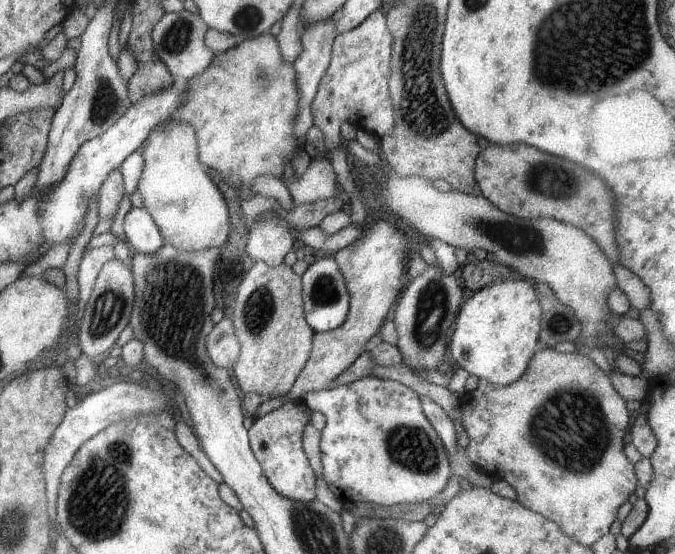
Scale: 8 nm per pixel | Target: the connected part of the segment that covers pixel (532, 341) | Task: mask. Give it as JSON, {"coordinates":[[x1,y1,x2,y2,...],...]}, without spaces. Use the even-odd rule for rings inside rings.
{"coordinates":[[505,277,500,284,486,285,466,300,456,314,457,318,451,332,447,356,452,356,457,366,467,370,470,375,486,379,498,386,509,385,525,373,526,367,536,354,542,313,541,302,538,300,534,282,529,279]]}

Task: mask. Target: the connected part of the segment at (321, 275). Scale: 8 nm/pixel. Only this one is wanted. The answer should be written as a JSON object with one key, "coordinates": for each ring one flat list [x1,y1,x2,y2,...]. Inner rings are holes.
{"coordinates":[[330,256,318,258,301,276,303,282,303,307,306,320,316,333,338,328,347,319,349,292,336,259]]}

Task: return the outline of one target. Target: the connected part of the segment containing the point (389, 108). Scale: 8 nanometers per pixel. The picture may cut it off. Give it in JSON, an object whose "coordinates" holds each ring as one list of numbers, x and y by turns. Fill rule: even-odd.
{"coordinates":[[387,7,376,9,352,30,335,38,331,61,319,82,319,89,311,102,314,125,325,136,327,151,341,141,340,125,349,122,376,138,392,134,395,116,389,91,393,36,387,26]]}

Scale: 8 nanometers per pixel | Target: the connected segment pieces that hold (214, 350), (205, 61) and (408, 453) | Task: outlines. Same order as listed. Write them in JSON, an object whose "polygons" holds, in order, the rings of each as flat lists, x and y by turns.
{"polygons":[[[230,318,220,319,206,335,207,351,212,362,223,369,233,368,241,353]],[[186,9,180,12,164,12,162,18,154,25,151,34,154,50,175,79,186,81,195,74,200,74,212,62,214,52,205,43,208,29,209,26,199,14]],[[374,376,325,391,310,391,302,396,300,402,310,410,317,410,326,416,319,444,323,478,338,500,352,504,394,506,409,502,427,502,446,488,452,472,457,469,436,429,425,415,421,397,399,382]]]}

